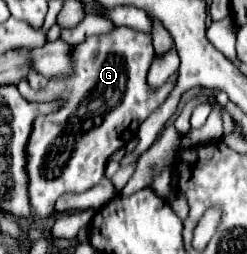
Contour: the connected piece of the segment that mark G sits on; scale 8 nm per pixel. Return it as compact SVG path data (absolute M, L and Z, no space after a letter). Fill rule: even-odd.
M118 27L106 35L88 37L84 43L76 47L74 53L74 67L76 75L66 81L50 81L44 89L34 91L26 81L18 83L18 91L30 99L40 103L50 103L62 99L62 107L56 113L42 115L34 121L34 131L28 143L28 189L30 189L30 204L34 215L55 217L55 203L58 197L66 193L84 193L104 177L108 157L128 145L136 133L140 123L162 105L176 83L176 75L158 89L152 89L146 81L148 69L152 65L152 37L148 33L134 31L130 27Z

